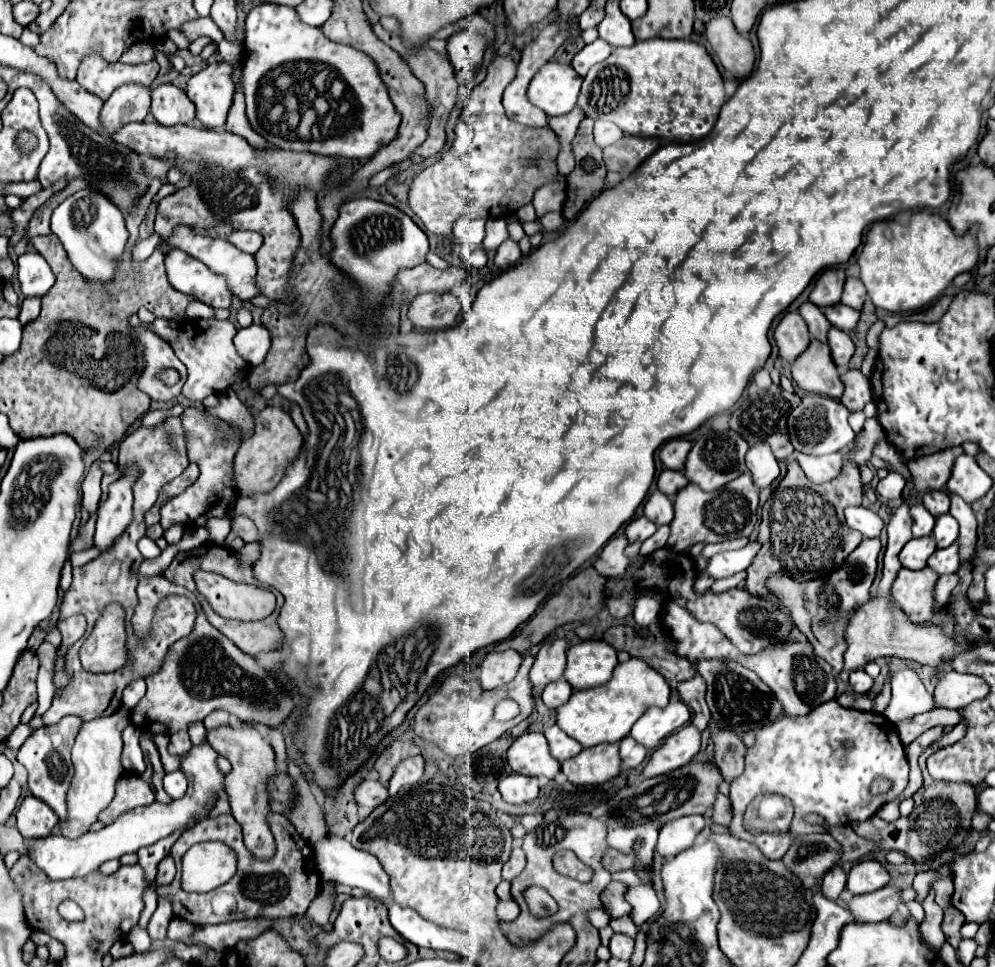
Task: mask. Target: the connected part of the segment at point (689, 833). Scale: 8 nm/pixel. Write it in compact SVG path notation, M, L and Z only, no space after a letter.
M688 815L688 817L680 817L676 821L668 821L662 829L660 829L660 837L656 843L656 851L662 857L674 857L680 851L688 849L696 835L704 829L704 817L702 815Z

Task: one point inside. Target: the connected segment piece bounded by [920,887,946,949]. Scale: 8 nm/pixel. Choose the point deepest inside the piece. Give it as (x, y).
(930, 927)

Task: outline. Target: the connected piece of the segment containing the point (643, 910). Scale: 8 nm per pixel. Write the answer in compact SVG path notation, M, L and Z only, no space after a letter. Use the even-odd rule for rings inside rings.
M618 871L612 875L616 881L624 881L628 885L628 903L632 905L632 921L640 927L650 917L654 917L660 909L660 901L656 897L656 891L650 885L644 885L636 871Z

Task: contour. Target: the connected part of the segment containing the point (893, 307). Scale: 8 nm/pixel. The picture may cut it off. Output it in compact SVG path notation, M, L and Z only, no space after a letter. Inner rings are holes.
M914 211L908 219L888 219L874 223L866 235L866 245L858 255L860 281L872 303L884 311L918 311L930 305L956 275L970 271L978 263L976 229L958 237L948 221L930 211Z

